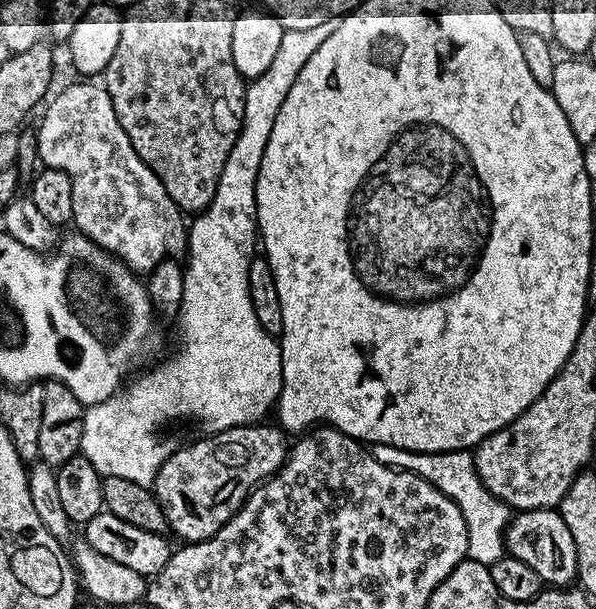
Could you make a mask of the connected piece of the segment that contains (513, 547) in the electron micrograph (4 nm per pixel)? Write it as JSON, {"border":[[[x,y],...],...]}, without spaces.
{"border":[[[557,508],[515,512],[506,526],[504,549],[509,556],[528,563],[528,567],[532,567],[547,586],[566,587],[577,578],[576,543],[572,543],[572,531],[568,531],[568,523],[564,523]]]}

